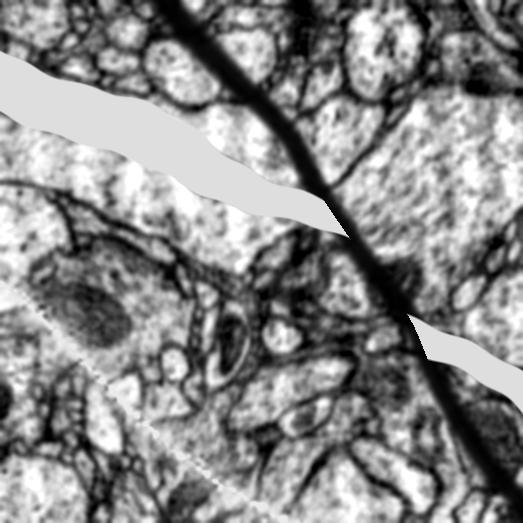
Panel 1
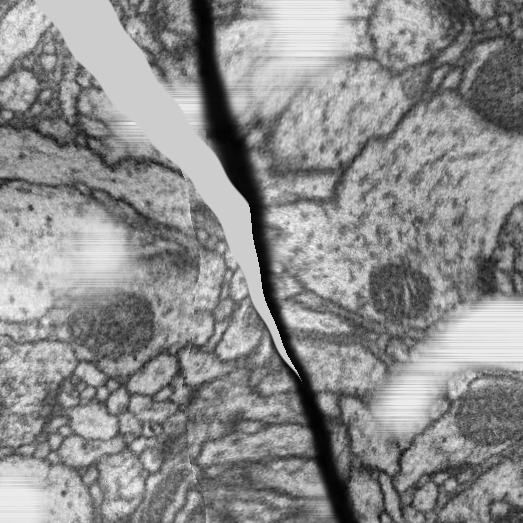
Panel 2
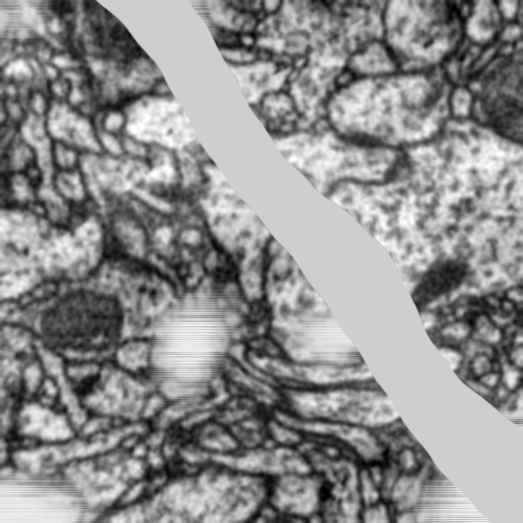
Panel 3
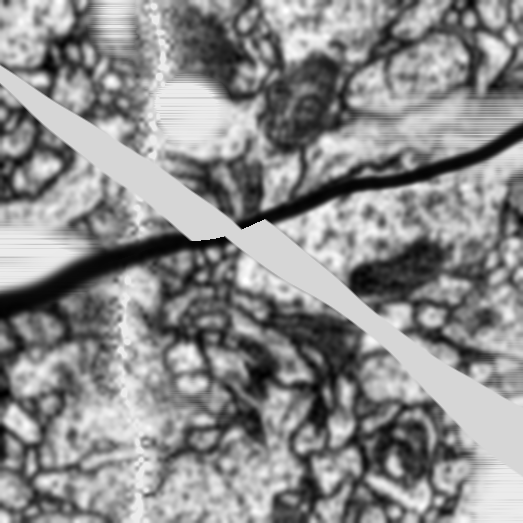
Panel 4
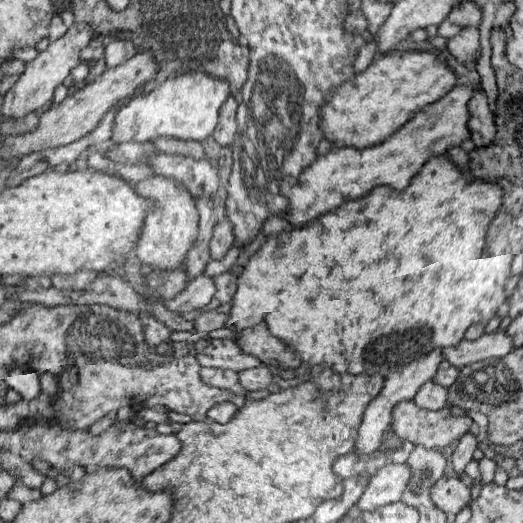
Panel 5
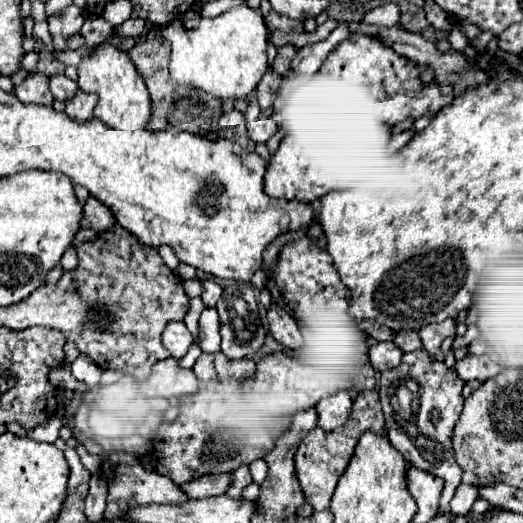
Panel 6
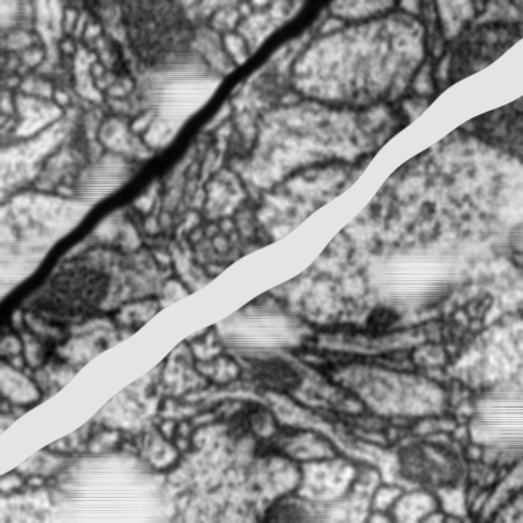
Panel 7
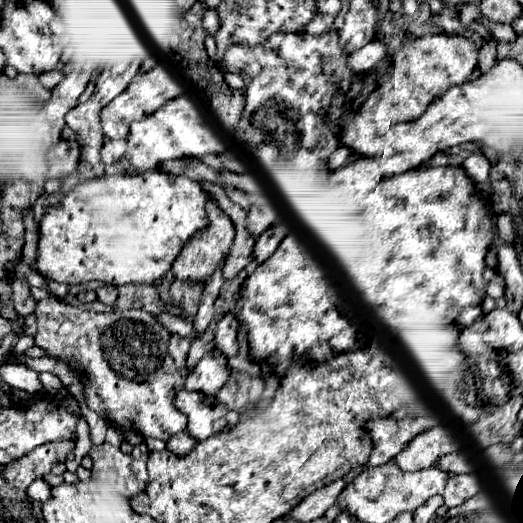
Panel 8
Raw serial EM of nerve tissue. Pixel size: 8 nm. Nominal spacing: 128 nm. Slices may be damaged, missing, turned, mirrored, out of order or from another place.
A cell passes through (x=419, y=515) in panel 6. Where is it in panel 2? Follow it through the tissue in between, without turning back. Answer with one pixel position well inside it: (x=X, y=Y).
(x=375, y=444)

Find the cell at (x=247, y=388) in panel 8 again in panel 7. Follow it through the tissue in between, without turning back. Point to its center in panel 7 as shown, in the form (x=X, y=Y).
(x=222, y=371)

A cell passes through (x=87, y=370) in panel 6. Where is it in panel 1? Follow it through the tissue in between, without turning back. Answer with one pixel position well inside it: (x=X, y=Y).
(x=103, y=432)

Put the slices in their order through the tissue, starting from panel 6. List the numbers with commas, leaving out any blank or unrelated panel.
6, 1, 2, 3, 7, 4, 5, 8

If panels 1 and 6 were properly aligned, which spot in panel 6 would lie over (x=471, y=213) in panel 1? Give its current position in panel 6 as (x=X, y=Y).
(x=495, y=225)

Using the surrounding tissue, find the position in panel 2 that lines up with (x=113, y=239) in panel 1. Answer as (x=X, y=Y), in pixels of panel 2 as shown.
(x=152, y=245)

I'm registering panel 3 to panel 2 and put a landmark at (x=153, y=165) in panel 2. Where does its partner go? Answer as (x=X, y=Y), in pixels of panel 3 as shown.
(x=97, y=185)

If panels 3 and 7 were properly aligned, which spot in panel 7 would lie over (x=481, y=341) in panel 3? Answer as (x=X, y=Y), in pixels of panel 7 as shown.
(x=444, y=371)

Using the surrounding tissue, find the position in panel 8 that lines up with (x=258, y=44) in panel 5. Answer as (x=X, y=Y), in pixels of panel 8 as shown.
(x=254, y=83)

